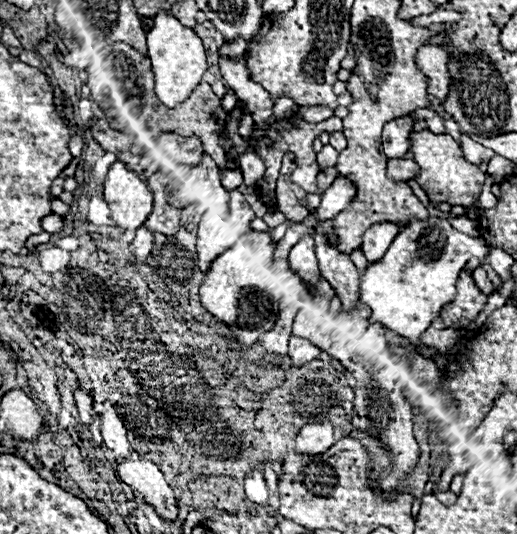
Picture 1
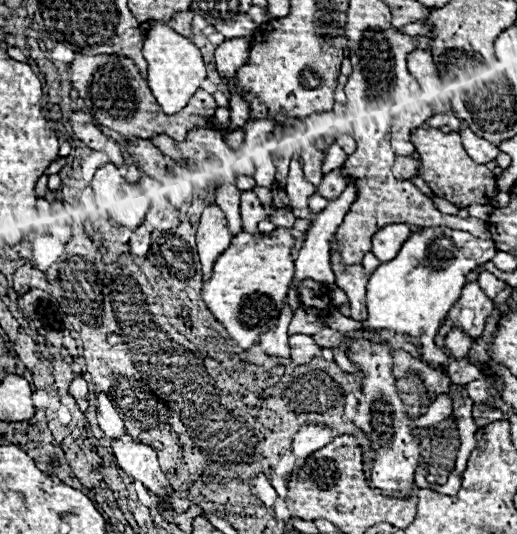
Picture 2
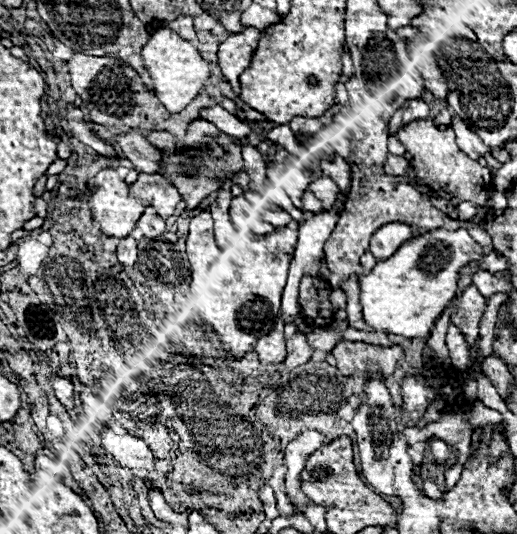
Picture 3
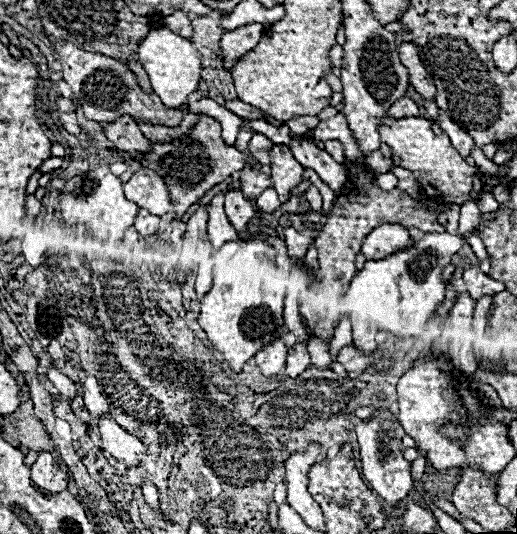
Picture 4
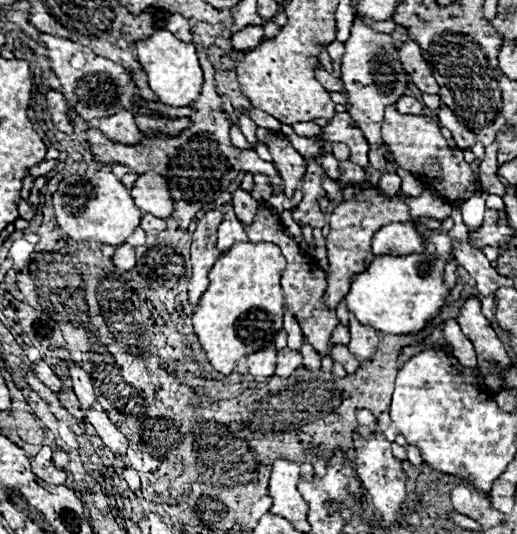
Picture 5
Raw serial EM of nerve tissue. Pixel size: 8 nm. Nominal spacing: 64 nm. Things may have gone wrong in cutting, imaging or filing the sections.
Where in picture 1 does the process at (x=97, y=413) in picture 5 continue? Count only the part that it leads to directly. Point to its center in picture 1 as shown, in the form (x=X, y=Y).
(x=140, y=473)

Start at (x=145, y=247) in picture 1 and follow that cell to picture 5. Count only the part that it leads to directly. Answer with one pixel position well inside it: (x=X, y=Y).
(x=123, y=260)

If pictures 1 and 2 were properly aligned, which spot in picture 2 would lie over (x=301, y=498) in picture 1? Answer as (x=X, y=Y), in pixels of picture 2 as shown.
(x=303, y=492)

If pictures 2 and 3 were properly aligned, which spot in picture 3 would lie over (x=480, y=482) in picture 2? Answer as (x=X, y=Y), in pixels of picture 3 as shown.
(x=477, y=481)

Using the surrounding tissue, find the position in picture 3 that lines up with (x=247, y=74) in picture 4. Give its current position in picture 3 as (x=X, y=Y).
(x=249, y=78)

